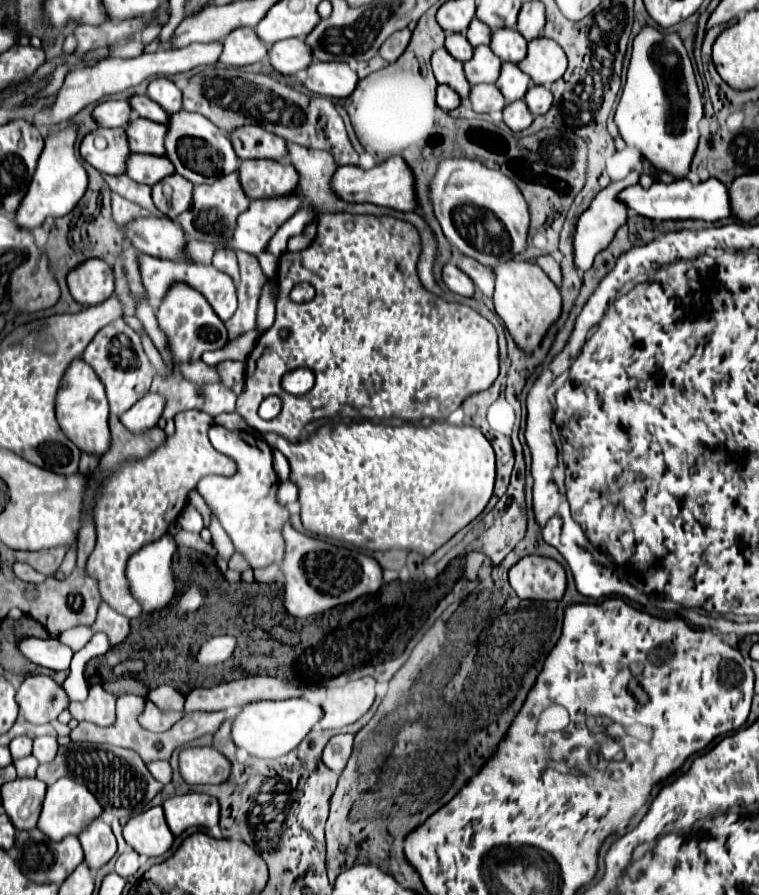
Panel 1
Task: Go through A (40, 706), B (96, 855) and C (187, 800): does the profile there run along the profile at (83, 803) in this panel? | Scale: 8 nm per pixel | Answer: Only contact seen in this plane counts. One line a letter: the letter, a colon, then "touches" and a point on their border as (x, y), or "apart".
A: apart
B: touches (88, 825)
C: apart

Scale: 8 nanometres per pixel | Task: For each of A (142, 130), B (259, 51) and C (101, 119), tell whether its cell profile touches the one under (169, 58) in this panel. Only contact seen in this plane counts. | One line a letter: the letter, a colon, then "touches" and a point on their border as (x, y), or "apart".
A: apart
B: touches (221, 52)
C: touches (107, 97)

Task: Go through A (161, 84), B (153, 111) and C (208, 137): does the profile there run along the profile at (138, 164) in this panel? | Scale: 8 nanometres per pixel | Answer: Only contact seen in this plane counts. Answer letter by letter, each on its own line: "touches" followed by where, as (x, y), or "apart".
A: apart
B: apart
C: touches (170, 161)

